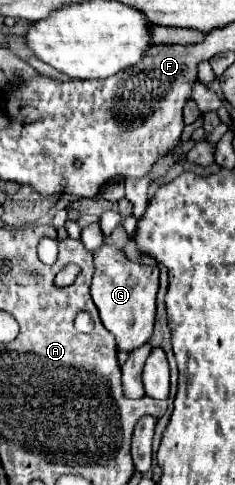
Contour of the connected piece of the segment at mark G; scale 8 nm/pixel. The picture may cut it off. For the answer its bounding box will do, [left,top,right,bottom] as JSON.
[92,245,158,351]

